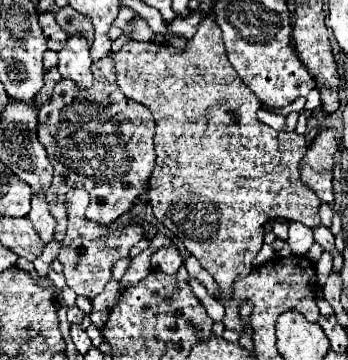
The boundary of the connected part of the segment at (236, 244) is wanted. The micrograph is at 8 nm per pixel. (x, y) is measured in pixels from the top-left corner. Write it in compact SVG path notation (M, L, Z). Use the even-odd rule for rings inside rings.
M210 16L206 18L200 26L198 32L194 34L192 40L188 40L186 48L174 48L174 46L156 46L154 42L136 42L130 40L128 44L122 46L122 50L118 52L110 52L110 58L114 60L116 66L116 82L118 88L132 100L144 104L156 122L156 136L154 136L154 150L156 150L156 164L154 170L150 174L148 180L148 200L150 206L154 210L154 216L184 244L184 248L198 258L198 262L202 264L202 268L222 286L224 294L230 294L230 284L238 278L244 276L252 270L252 258L258 254L258 250L262 248L260 244L260 228L264 228L270 220L296 220L302 222L310 228L320 226L320 198L316 196L314 190L310 190L302 180L300 180L300 160L304 158L304 154L308 152L308 140L302 134L296 132L276 132L270 126L262 124L256 118L256 112L260 110L260 102L258 98L248 90L248 86L244 86L244 82L240 82L238 74L232 70L232 64L228 62L228 54L222 42L222 32L220 26L216 24L216 20Z

